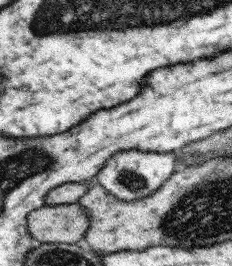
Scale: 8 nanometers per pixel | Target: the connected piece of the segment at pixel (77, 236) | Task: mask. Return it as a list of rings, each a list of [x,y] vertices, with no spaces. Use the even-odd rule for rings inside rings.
[[[79,204],[42,206],[28,213],[30,237],[41,243],[80,244],[89,228],[89,218]]]

